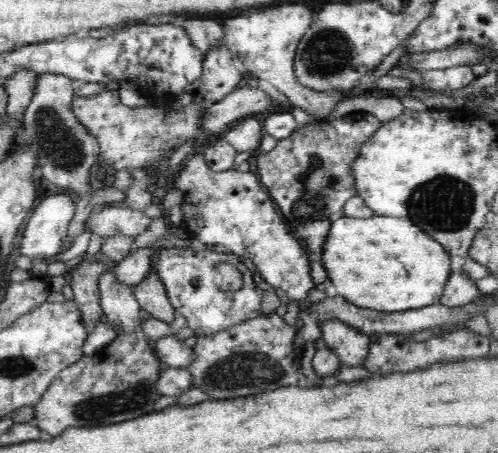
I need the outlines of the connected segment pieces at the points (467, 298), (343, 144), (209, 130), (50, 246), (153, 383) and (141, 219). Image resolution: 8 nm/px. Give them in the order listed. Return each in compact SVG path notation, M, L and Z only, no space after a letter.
M452 258L452 274L450 274L450 280L446 282L444 296L440 300L442 306L456 308L456 306L470 304L478 296L482 296L478 286L474 286L474 282L470 282L470 278L466 280L464 262L466 262L466 258Z
M354 112L328 124L298 126L294 134L278 142L272 152L258 156L262 186L268 190L288 228L304 244L312 260L322 258L332 224L346 216L344 204L358 196L352 164L380 126L382 122L372 114Z
M238 88L224 100L216 104L208 104L204 112L204 136L206 134L220 134L226 130L228 124L240 120L240 118L250 118L252 114L264 112L272 104L272 98L268 92L260 88Z
M56 194L42 200L26 224L20 254L30 260L56 256L62 246L60 240L66 236L74 214L76 204L66 194Z
M142 310L138 316L138 326L132 332L120 332L104 350L96 352L94 356L84 356L78 364L58 374L42 400L34 406L38 428L44 434L60 436L72 426L110 426L156 412L156 404L162 398L158 392L158 380L164 364L156 356L154 342L144 330L144 322L150 318L152 316Z
M112 206L104 208L98 214L90 214L86 220L86 228L92 230L92 234L100 234L104 238L108 236L130 236L132 242L136 236L148 230L152 218L146 212L136 212L126 206Z

